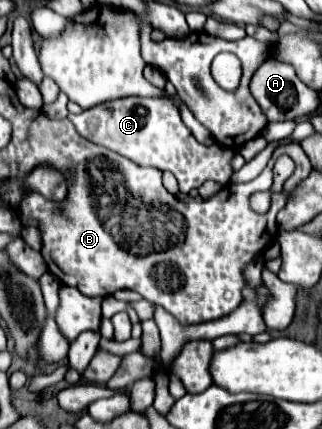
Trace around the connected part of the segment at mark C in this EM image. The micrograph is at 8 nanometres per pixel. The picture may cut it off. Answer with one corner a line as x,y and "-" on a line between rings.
125,97
97,105
79,115
69,115
75,129
91,143
103,145
137,165
155,167
159,171
171,171
179,183
181,193
189,193
193,187
201,187
205,181
213,179
227,185
233,175
231,159
233,149
223,149
213,143
209,147
201,145
191,131
181,121
177,105
171,99
149,99
149,97

